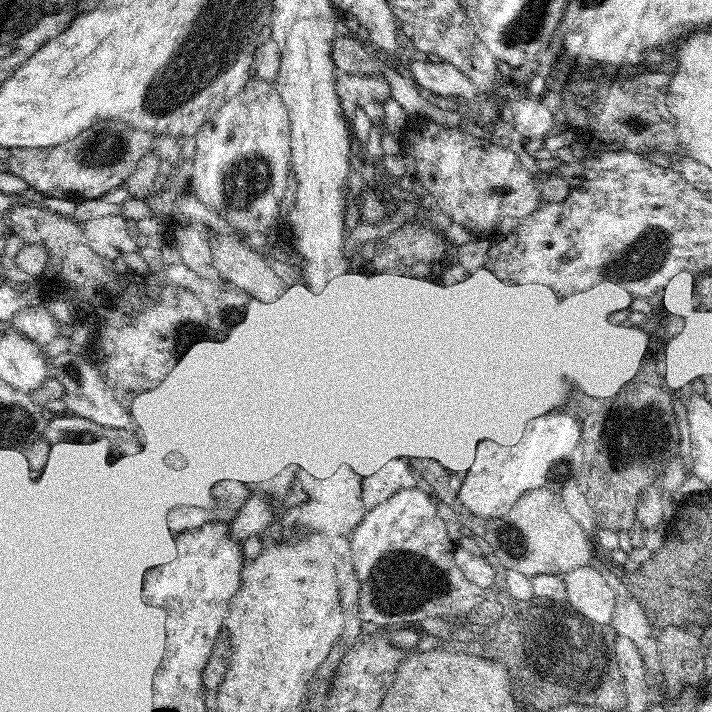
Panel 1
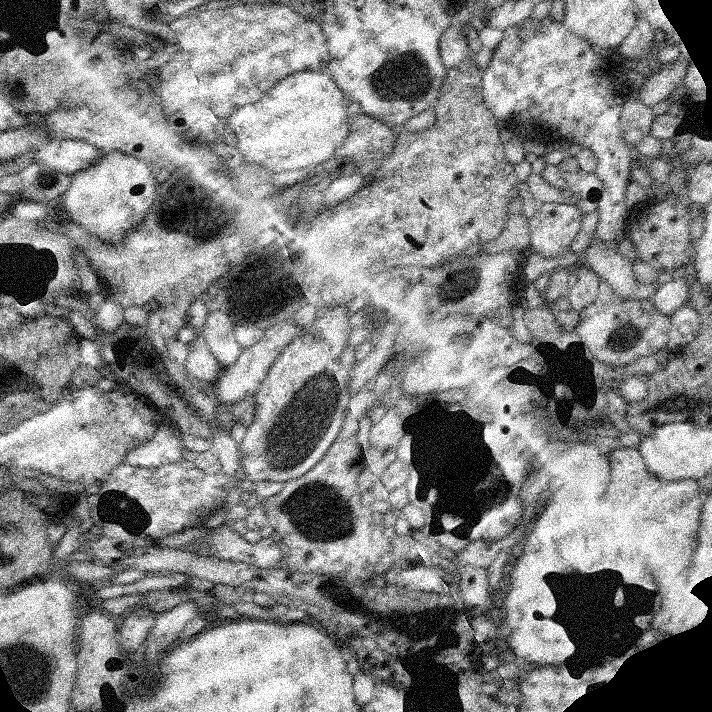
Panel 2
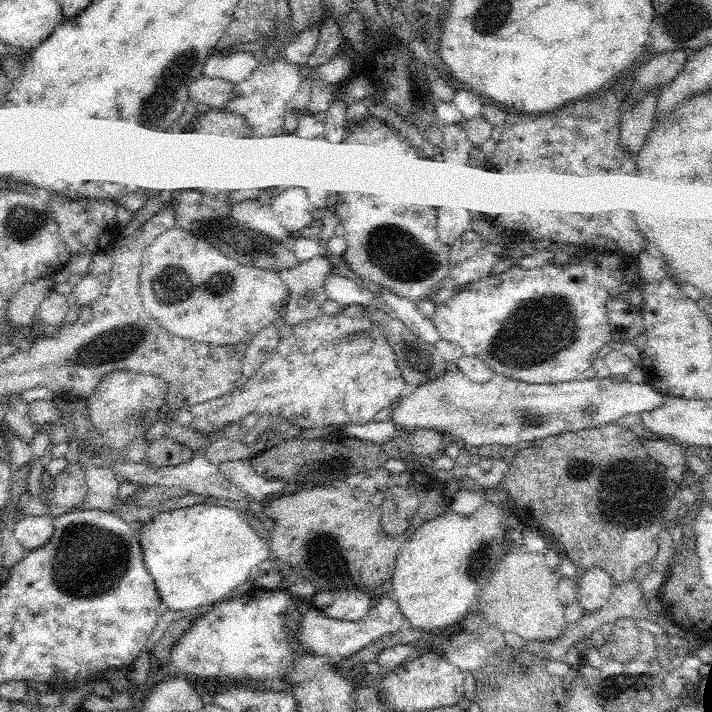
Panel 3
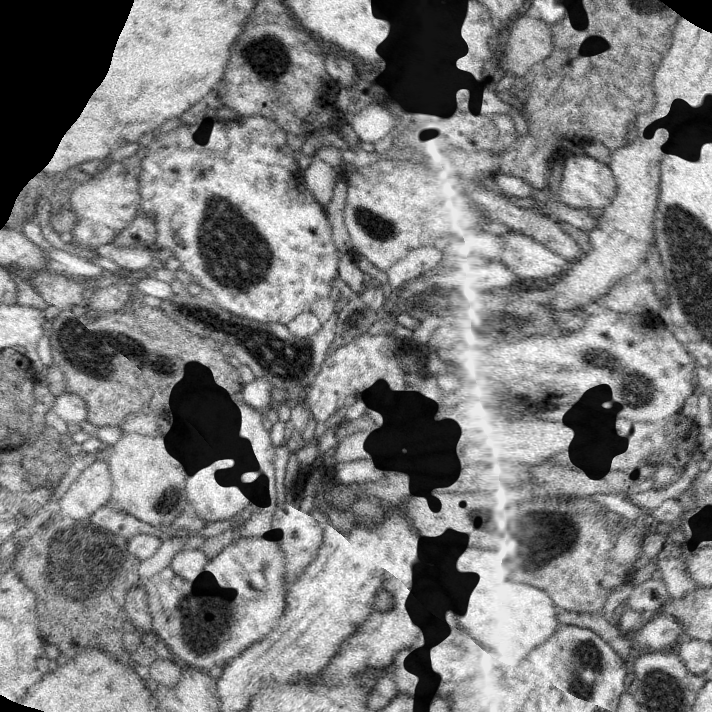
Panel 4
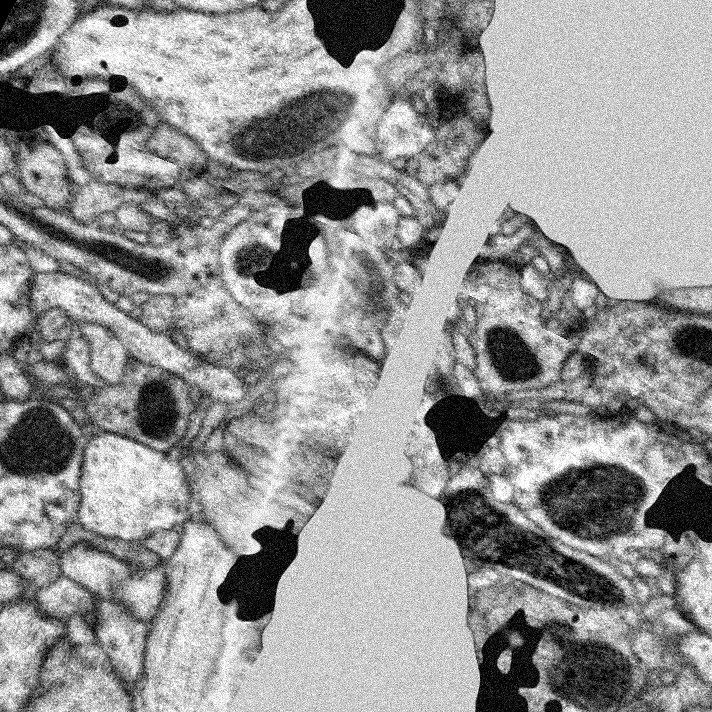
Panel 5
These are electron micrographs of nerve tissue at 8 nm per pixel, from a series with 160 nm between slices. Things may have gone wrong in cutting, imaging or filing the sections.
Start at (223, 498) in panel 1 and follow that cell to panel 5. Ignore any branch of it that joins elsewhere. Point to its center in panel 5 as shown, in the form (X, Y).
(141, 591)

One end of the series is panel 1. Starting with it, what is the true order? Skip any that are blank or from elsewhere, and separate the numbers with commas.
1, 4, 5, 3, 2

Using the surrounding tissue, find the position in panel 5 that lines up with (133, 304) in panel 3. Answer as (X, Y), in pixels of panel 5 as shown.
(215, 251)

